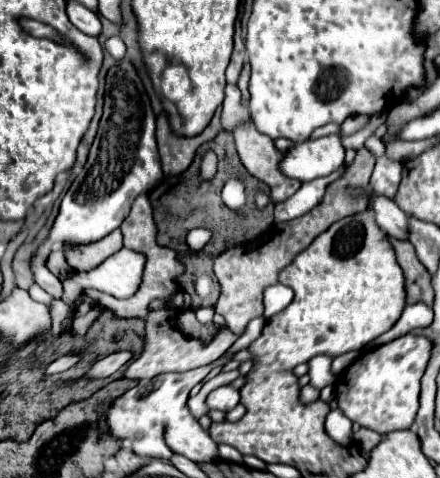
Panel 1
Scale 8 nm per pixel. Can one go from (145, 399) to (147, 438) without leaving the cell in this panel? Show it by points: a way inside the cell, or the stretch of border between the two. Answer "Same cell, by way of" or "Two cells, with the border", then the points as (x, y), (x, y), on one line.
Same cell, by way of (146, 419)

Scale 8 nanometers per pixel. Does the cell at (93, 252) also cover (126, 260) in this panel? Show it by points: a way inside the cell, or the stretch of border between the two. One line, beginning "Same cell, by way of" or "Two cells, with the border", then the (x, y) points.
Two cells, with the border (74, 272), (88, 272), (98, 268), (110, 255), (120, 251), (123, 246)

